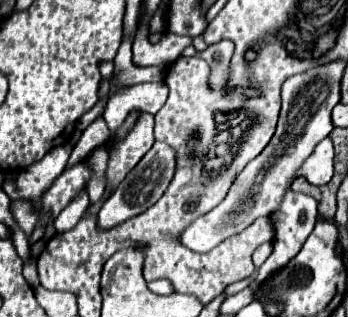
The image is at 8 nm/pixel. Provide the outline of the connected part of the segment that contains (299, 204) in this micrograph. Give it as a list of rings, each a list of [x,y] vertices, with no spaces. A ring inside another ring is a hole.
[[[288,189],[288,193],[284,195],[284,201],[280,203],[280,209],[270,215],[270,221],[272,221],[274,231],[276,231],[274,233],[274,239],[276,241],[272,241],[272,245],[274,245],[272,255],[256,271],[256,287],[260,291],[264,289],[264,283],[268,281],[268,277],[272,277],[272,273],[278,273],[292,257],[298,255],[298,251],[302,249],[304,241],[312,233],[316,219],[318,219],[318,203],[316,203],[316,199],[314,197],[308,197],[308,195],[302,195],[302,193],[294,193],[292,189]],[[302,213],[306,213],[306,219],[304,221],[300,221],[300,215]]]

